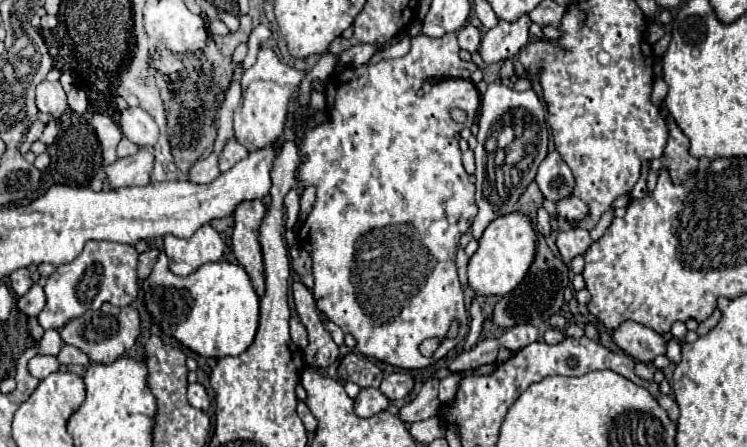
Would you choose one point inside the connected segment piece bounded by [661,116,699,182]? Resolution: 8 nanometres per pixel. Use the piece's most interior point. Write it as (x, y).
(676, 158)

